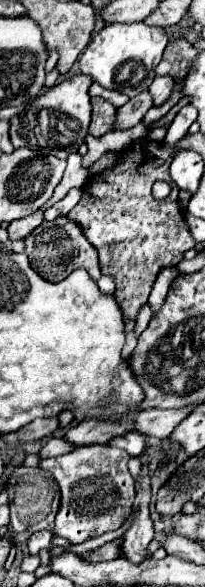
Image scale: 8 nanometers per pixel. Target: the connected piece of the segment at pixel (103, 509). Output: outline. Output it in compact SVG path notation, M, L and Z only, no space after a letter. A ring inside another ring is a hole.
M86 445L66 455L60 455L60 457L42 459L40 467L52 473L62 493L62 507L56 515L56 527L54 527L54 533L58 537L68 539L70 543L84 543L92 537L100 537L124 525L124 521L130 517L130 509L134 503L134 479L128 471L128 457L130 457L128 453L124 453L122 449L110 447L110 445Z

